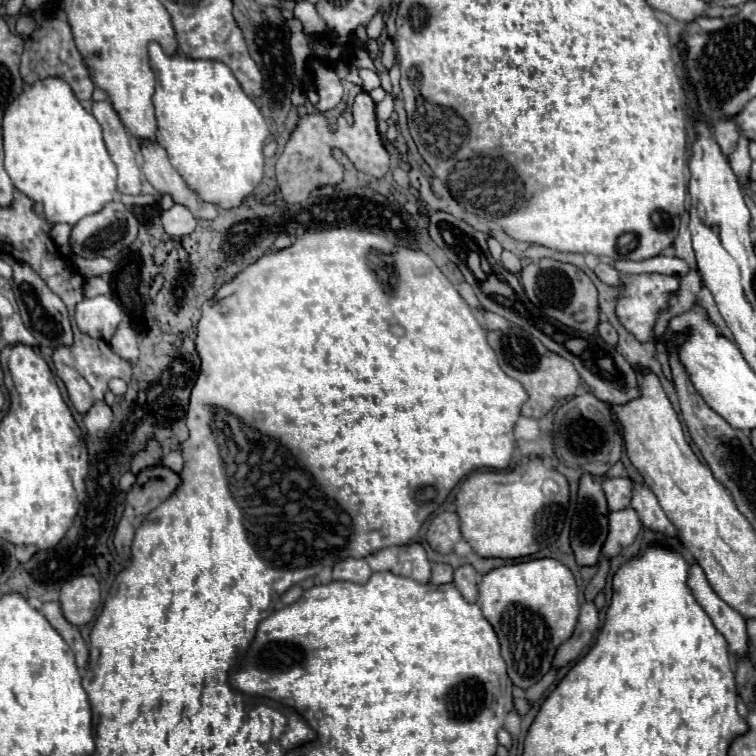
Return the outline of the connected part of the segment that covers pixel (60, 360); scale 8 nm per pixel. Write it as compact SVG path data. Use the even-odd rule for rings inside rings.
M72 321L72 327L74 327L74 345L56 349L52 359L54 359L54 365L56 365L56 375L64 381L72 405L76 407L76 411L80 415L84 415L84 413L90 411L92 403L98 403L98 401L104 399L104 393L108 391L108 381L110 379L120 377L128 383L132 379L132 367L124 359L120 359L110 349L108 343L84 335L82 331L78 331L74 321Z

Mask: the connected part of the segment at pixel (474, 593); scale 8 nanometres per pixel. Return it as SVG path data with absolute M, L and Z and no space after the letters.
M462 565L454 571L454 585L468 603L476 603L478 599L478 579L480 575L472 565Z

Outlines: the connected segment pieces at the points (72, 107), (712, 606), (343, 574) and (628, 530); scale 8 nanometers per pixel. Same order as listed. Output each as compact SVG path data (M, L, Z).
M40 79L26 87L20 97L16 97L4 113L2 121L4 133L4 167L10 175L14 187L34 201L36 211L48 219L48 223L68 223L76 225L82 217L98 213L106 203L116 197L116 165L112 163L100 125L96 119L84 111L84 107L74 97L70 85L62 79Z
M692 561L690 571L688 571L688 587L692 589L696 601L702 605L702 609L712 619L714 627L728 641L730 653L734 653L738 657L746 655L748 637L746 637L746 621L744 621L744 617L738 611L734 611L732 607L728 607L728 603L724 603L712 591L702 567L696 561Z
M344 559L334 565L332 577L338 581L352 581L352 583L366 583L372 575L370 565L364 559Z
M626 507L624 511L614 511L610 515L610 533L604 543L602 555L606 557L616 557L624 547L632 545L638 531L640 531L640 517L636 509Z

